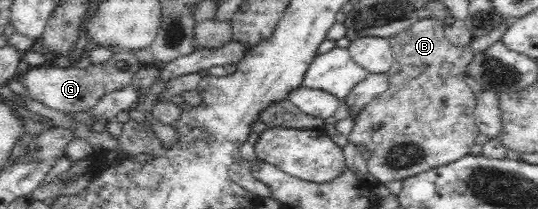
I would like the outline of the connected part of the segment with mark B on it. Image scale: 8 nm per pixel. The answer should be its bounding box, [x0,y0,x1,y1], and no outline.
[347,17,480,183]

